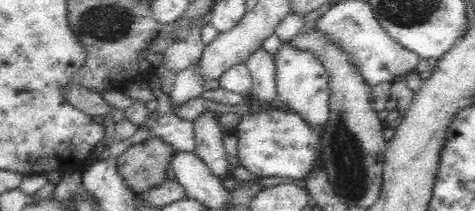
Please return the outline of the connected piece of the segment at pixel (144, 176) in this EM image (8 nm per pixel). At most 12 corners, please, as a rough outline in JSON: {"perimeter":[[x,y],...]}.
{"perimeter":[[157,136],[115,157],[136,193],[166,178],[175,149]]}

